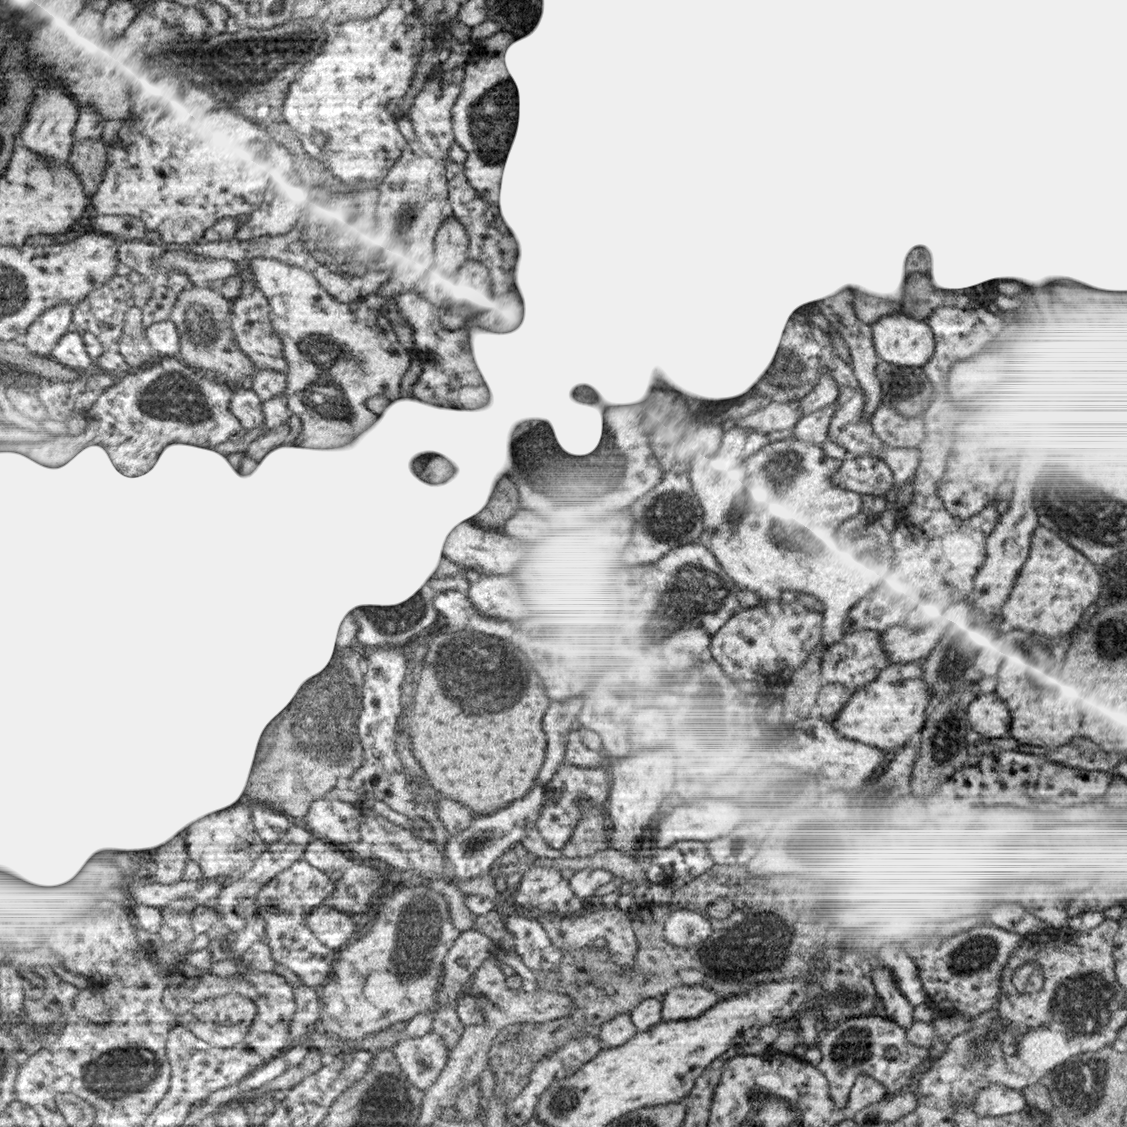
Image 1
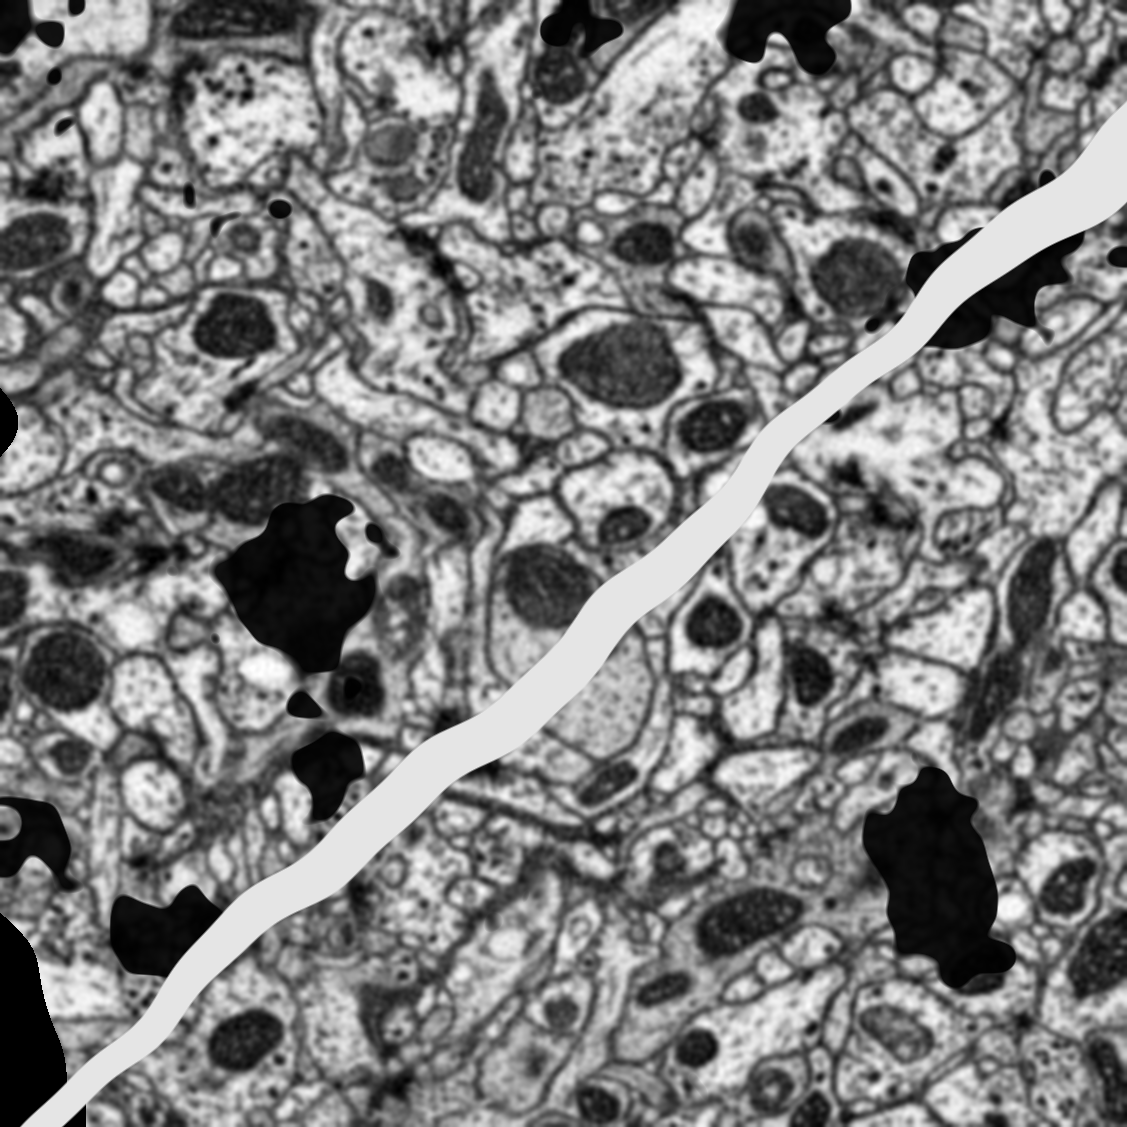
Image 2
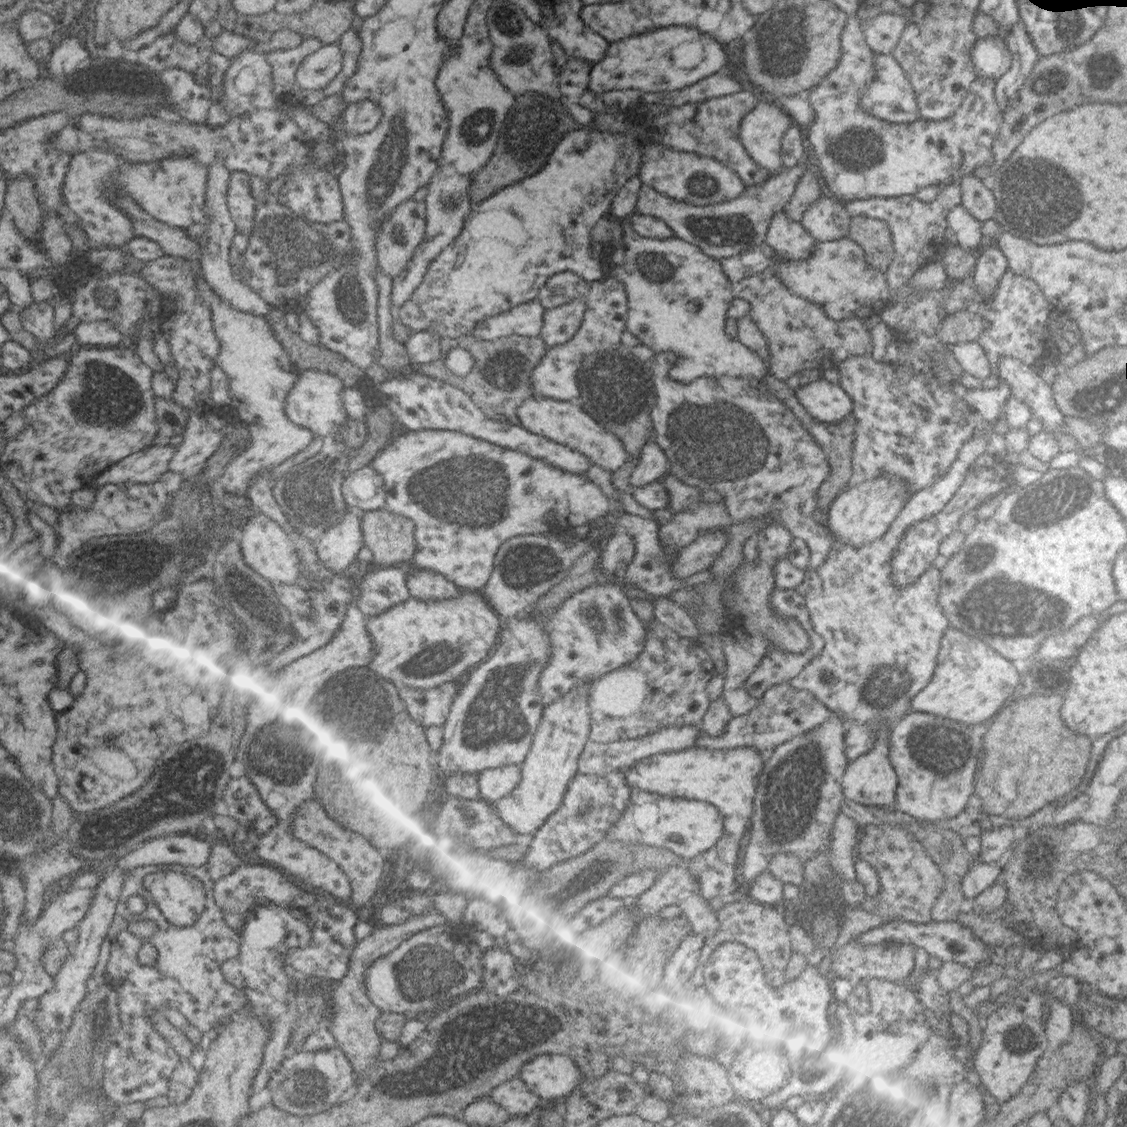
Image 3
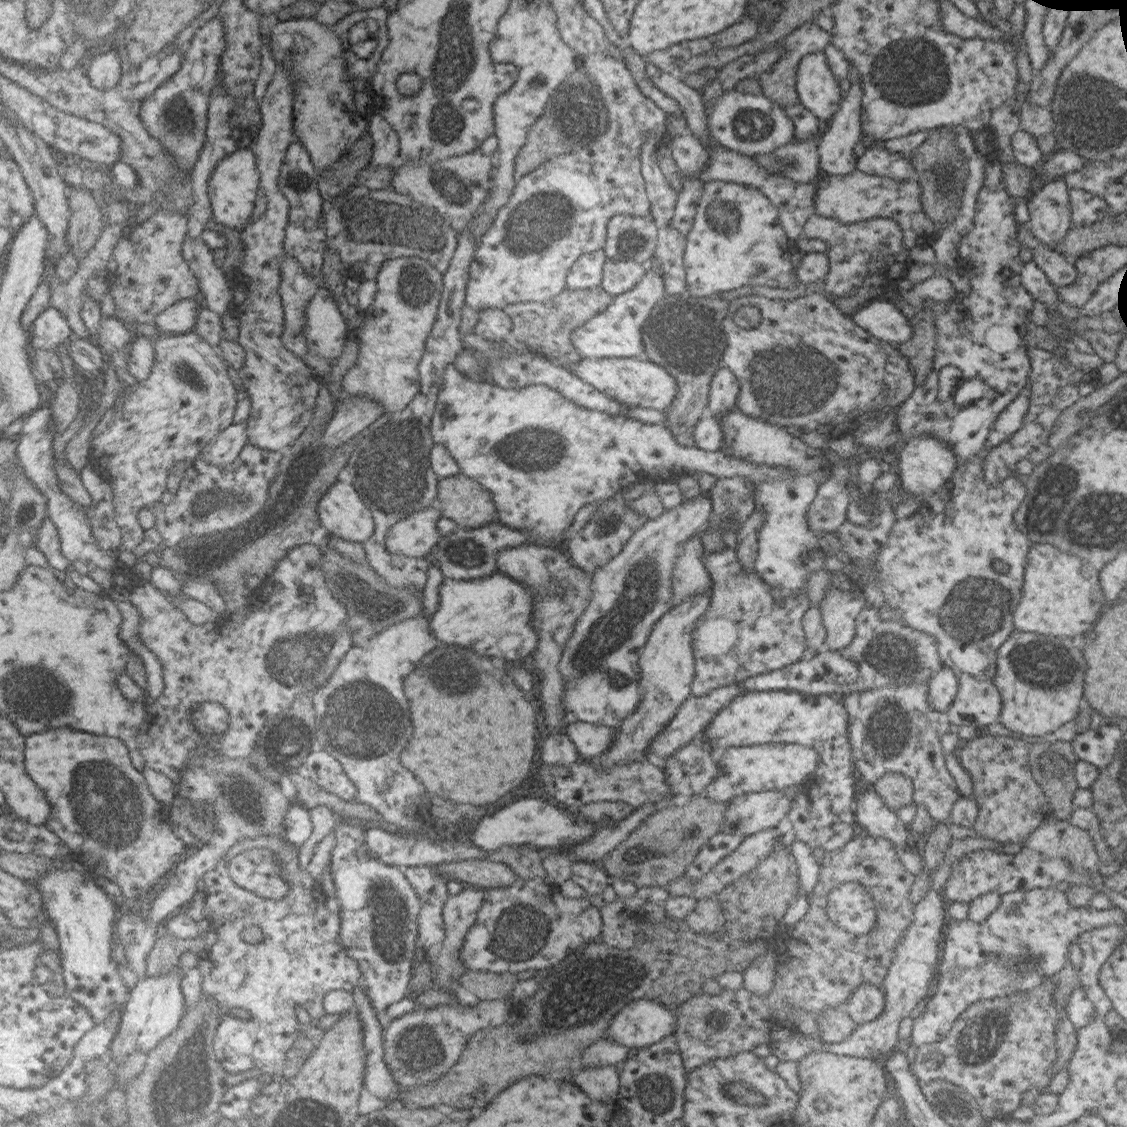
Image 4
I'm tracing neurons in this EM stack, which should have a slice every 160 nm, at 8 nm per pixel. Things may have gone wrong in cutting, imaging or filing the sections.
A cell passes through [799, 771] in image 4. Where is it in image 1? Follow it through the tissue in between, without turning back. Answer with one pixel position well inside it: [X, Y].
[811, 746]

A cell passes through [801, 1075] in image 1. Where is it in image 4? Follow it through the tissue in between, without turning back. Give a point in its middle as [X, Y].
[733, 1105]

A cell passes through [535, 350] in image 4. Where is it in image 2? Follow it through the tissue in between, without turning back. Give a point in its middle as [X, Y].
[642, 246]

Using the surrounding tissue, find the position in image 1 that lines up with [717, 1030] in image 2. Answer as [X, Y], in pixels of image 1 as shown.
[580, 1086]

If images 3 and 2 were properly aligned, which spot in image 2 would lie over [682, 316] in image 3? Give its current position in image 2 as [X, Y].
[803, 160]

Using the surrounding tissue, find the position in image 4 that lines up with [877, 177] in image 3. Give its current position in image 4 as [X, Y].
[928, 102]

